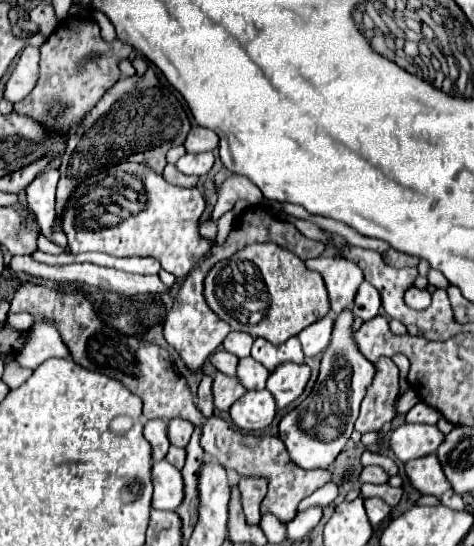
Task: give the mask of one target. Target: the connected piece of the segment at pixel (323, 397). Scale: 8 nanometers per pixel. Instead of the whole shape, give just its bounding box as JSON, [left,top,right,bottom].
[279,310,373,468]

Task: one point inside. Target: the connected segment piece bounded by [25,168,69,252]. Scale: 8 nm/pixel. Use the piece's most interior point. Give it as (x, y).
(40, 193)

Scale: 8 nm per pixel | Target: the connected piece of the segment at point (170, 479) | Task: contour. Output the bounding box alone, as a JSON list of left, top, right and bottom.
[153,460,185,510]

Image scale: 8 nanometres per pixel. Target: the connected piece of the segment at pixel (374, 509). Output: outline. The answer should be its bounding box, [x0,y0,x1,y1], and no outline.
[365,498,391,526]

